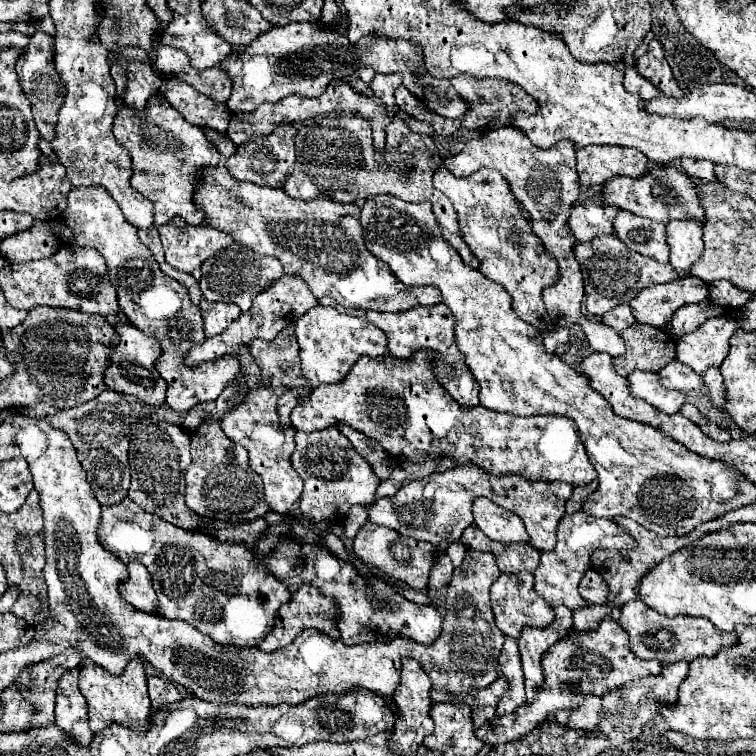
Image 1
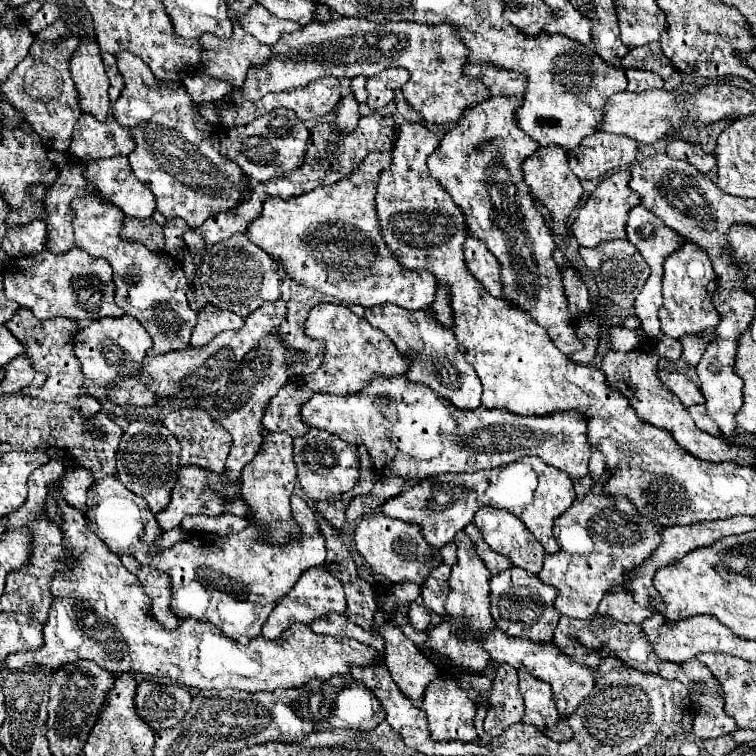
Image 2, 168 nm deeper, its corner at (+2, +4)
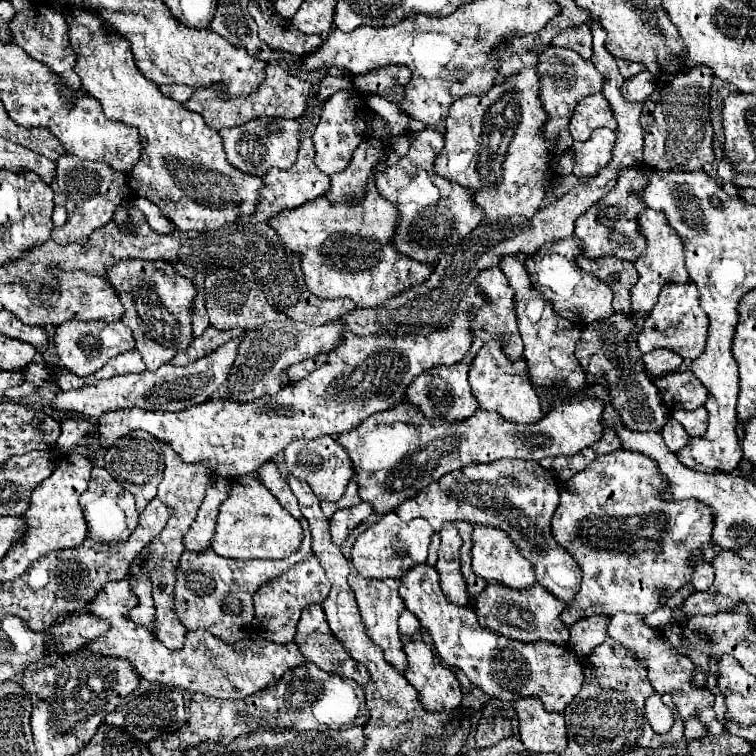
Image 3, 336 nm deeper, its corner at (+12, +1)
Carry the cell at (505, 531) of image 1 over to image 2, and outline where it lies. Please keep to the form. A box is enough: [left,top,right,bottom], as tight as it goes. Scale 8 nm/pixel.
[474,506,544,574]

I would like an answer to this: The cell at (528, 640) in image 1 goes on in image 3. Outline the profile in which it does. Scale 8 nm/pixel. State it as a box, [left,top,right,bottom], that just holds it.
[514,697,566,753]

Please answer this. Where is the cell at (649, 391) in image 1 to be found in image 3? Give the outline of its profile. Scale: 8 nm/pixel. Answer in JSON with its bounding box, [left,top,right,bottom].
[656,371,708,409]

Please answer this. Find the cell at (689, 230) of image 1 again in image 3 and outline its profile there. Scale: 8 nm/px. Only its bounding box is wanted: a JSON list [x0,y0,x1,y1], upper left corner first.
[638,281,708,359]

